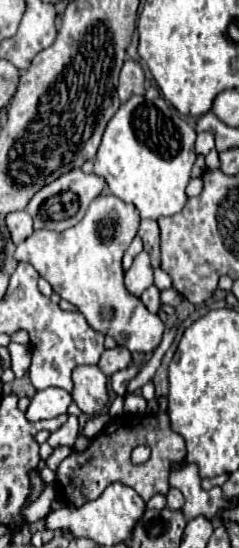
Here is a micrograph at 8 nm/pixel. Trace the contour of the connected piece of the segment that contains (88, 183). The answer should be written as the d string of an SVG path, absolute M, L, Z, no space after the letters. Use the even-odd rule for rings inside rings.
M76 168L76 170L70 170L68 174L60 176L58 180L46 184L40 192L36 192L34 198L30 200L30 204L26 206L26 212L34 218L34 228L66 230L66 228L70 228L70 226L74 226L74 224L78 224L78 222L82 220L82 216L84 216L84 212L86 212L86 208L88 208L88 204L102 192L104 186L106 186L104 178L100 178L100 176L96 176L96 174L84 174L80 168ZM66 190L70 190L70 192L74 192L74 194L78 196L78 200L80 200L78 212L76 212L72 218L66 218L66 220L62 220L62 222L42 220L40 214L38 214L38 212L40 212L40 206L42 206L48 198L52 198L52 196L56 196L56 194L62 194L62 192L66 192Z

